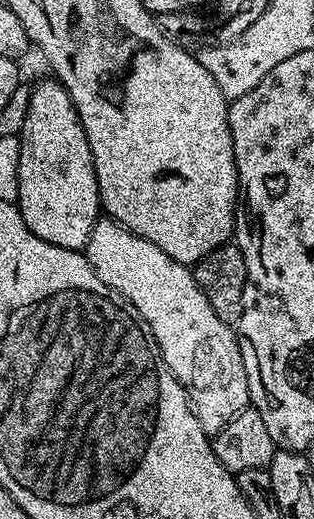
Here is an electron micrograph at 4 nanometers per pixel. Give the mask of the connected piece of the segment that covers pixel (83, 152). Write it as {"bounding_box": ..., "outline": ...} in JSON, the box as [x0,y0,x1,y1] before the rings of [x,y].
{"bounding_box":[18,78,101,252],"outline":[[[54,78],[43,80],[39,85],[31,88],[31,98],[29,100],[29,114],[25,114],[25,122],[23,129],[18,134],[19,138],[19,198],[18,206],[21,218],[25,222],[25,226],[29,226],[29,230],[37,238],[41,238],[45,242],[49,242],[53,246],[61,246],[65,250],[73,250],[74,252],[86,249],[89,242],[89,234],[93,234],[93,226],[101,219],[101,205],[99,202],[99,187],[97,186],[97,174],[93,166],[93,154],[89,150],[89,138],[85,138],[85,130],[79,121],[77,110],[73,106],[73,102],[69,98],[69,94],[64,90],[63,85]]]}

